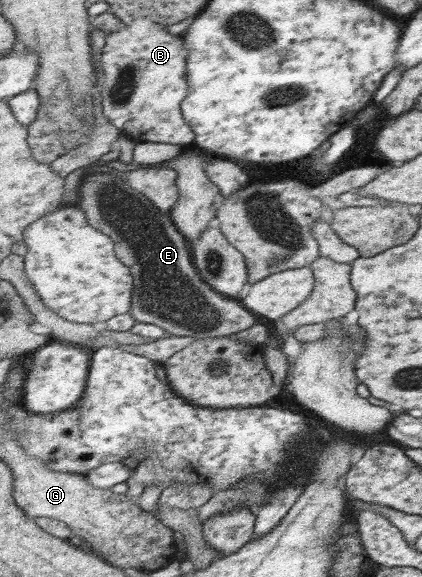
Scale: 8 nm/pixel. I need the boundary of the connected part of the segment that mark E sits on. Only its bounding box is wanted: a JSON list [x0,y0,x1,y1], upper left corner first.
[78,169,258,340]

